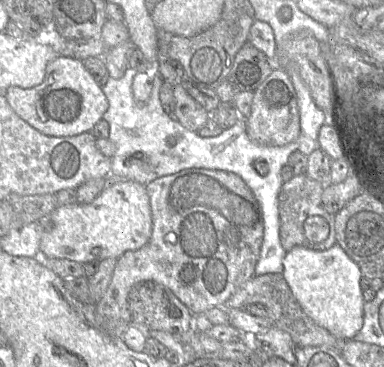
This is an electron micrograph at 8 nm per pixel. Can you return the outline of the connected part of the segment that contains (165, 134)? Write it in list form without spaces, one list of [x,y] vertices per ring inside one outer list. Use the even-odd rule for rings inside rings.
[[[127,69],[122,78],[109,78],[102,90],[109,102],[109,107],[102,119],[110,125],[108,139],[115,144],[116,152],[111,158],[111,174],[118,179],[135,181],[147,185],[153,180],[176,174],[182,170],[202,168],[209,170],[222,170],[238,175],[249,186],[260,204],[263,222],[264,237],[260,250],[259,260],[255,267],[255,275],[283,273],[283,260],[286,251],[280,243],[280,219],[278,212],[278,195],[282,183],[281,170],[287,164],[288,157],[294,151],[300,151],[308,156],[320,149],[317,141],[322,125],[332,124],[325,113],[315,104],[308,87],[302,81],[295,69],[285,70],[293,84],[300,116],[300,135],[298,139],[284,146],[265,146],[254,143],[246,132],[246,121],[239,115],[236,124],[225,129],[219,136],[203,138],[198,133],[184,128],[177,120],[170,118],[164,111],[160,101],[160,88],[163,84],[161,75],[153,70],[153,86],[150,98],[146,104],[137,103],[133,97],[132,83],[136,69]],[[172,136],[179,138],[174,146],[169,145]],[[263,161],[267,163],[266,175],[259,174],[254,164]]]

